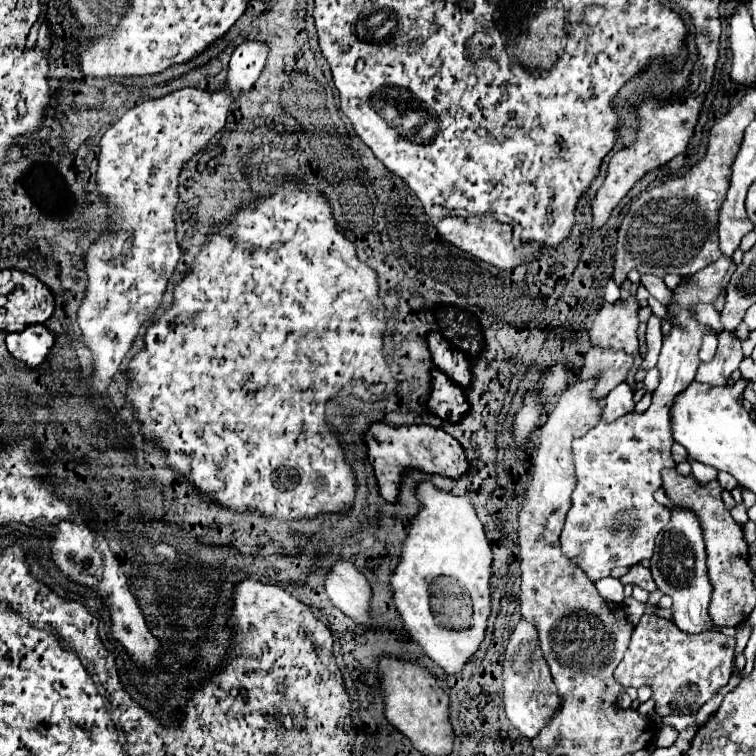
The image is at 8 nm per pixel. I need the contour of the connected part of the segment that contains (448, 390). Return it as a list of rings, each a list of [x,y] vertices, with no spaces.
[[[433,370],[433,382],[431,382],[431,396],[427,400],[427,406],[433,414],[437,414],[441,420],[457,424],[465,418],[469,412],[469,402],[465,396],[465,390],[459,384],[453,384],[449,376],[445,376],[441,370]]]

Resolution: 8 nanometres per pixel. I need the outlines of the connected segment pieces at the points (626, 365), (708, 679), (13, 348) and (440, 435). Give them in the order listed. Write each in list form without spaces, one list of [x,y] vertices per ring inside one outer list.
[[[591,348],[583,358],[579,380],[589,380],[589,378],[597,380],[593,388],[593,396],[601,400],[627,378],[631,366],[633,366],[633,356],[625,352]]]
[[[647,606],[629,642],[623,662],[615,670],[615,680],[623,686],[649,686],[657,702],[657,714],[693,716],[709,698],[715,696],[735,672],[735,638],[727,638],[717,630],[703,634],[685,634],[671,620],[655,614],[659,606]]]
[[[33,324],[23,332],[7,334],[5,342],[7,350],[17,360],[27,364],[29,368],[35,368],[45,360],[49,348],[53,346],[53,334],[43,324]]]
[[[377,422],[371,426],[371,430],[367,434],[367,448],[369,448],[369,460],[375,466],[379,492],[385,500],[389,500],[393,504],[397,502],[397,496],[401,490],[401,480],[407,470],[421,470],[425,474],[439,474],[439,476],[453,478],[453,480],[469,474],[469,470],[471,470],[471,464],[467,460],[463,446],[447,432],[427,426],[427,424],[391,428],[383,422]]]

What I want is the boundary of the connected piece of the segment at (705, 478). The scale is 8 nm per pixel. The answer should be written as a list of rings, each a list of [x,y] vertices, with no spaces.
[[[689,460],[689,464],[691,464],[691,474],[697,478],[699,484],[709,484],[711,480],[717,478],[715,468],[709,468],[705,464],[697,464],[697,460]]]

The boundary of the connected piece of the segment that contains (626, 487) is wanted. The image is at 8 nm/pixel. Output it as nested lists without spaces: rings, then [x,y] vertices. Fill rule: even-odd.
[[[721,256],[715,264],[707,266],[705,270],[693,274],[691,278],[687,278],[687,284],[675,288],[673,292],[673,302],[675,306],[669,308],[671,316],[673,316],[673,330],[671,336],[663,338],[663,348],[659,354],[659,362],[657,368],[661,372],[661,382],[653,394],[653,402],[645,412],[629,412],[613,422],[605,422],[603,418],[599,420],[599,424],[595,428],[591,428],[583,438],[573,440],[573,454],[575,454],[575,468],[577,468],[577,488],[573,492],[573,504],[571,510],[567,514],[563,532],[561,532],[561,552],[565,558],[569,560],[577,560],[577,566],[591,578],[591,580],[599,580],[609,576],[609,572],[615,566],[635,566],[645,558],[653,556],[653,548],[655,548],[655,538],[657,534],[665,528],[665,524],[671,518],[671,510],[667,506],[661,506],[659,502],[655,502],[653,492],[663,484],[661,480],[661,470],[663,468],[673,468],[675,460],[671,456],[671,446],[673,446],[673,428],[671,428],[671,420],[669,420],[669,408],[673,406],[673,400],[677,394],[681,394],[693,380],[697,374],[697,368],[701,364],[697,352],[701,346],[701,338],[703,334],[707,334],[711,328],[699,324],[693,316],[691,316],[691,306],[699,304],[699,302],[707,302],[713,304],[721,292],[721,282],[723,276],[727,274],[729,266],[733,264],[731,258]],[[621,512],[627,512],[629,518],[625,520],[625,524],[621,526],[621,530],[617,530],[617,516]]]

